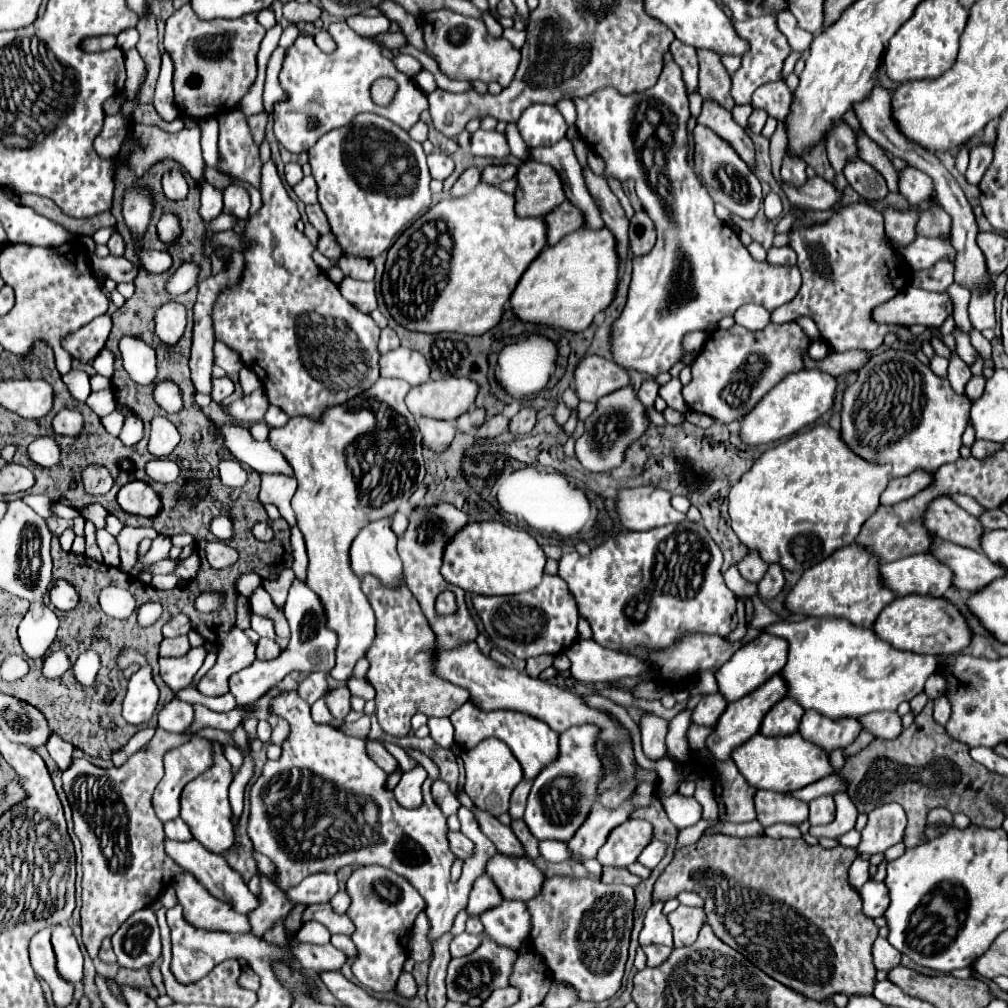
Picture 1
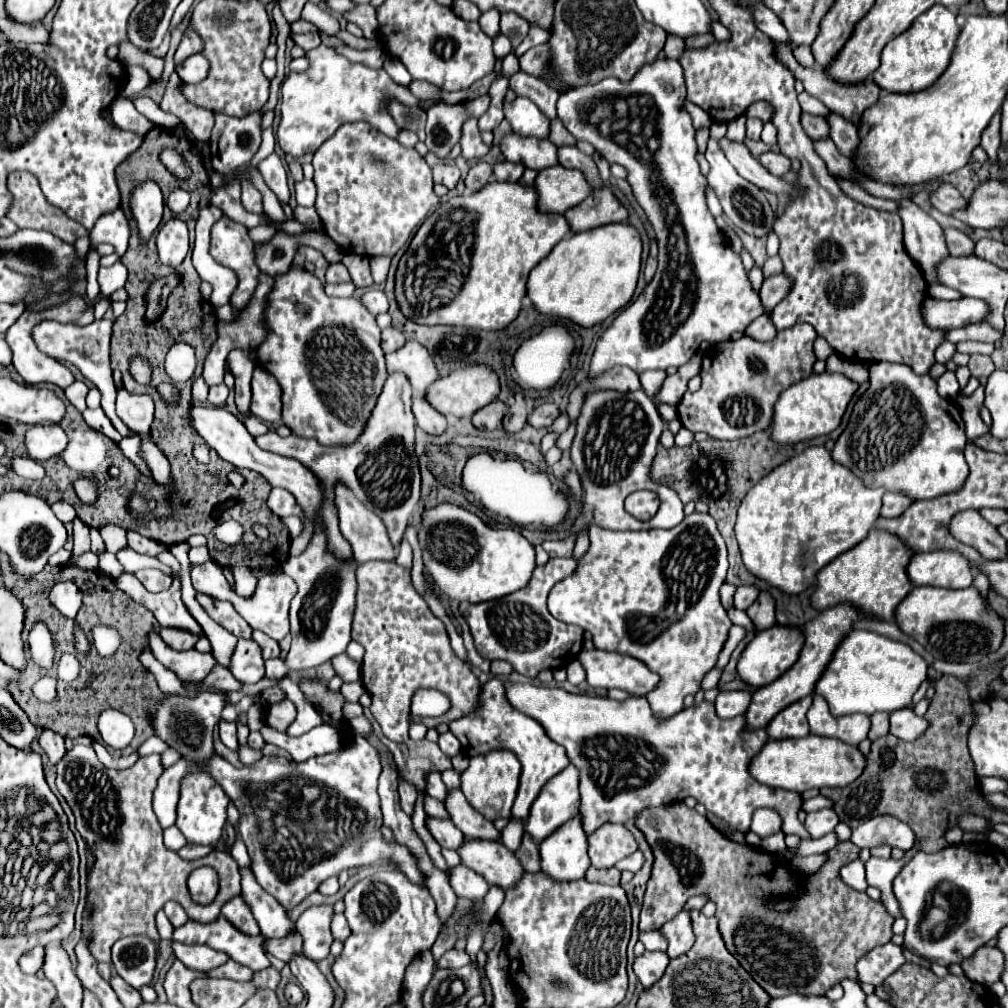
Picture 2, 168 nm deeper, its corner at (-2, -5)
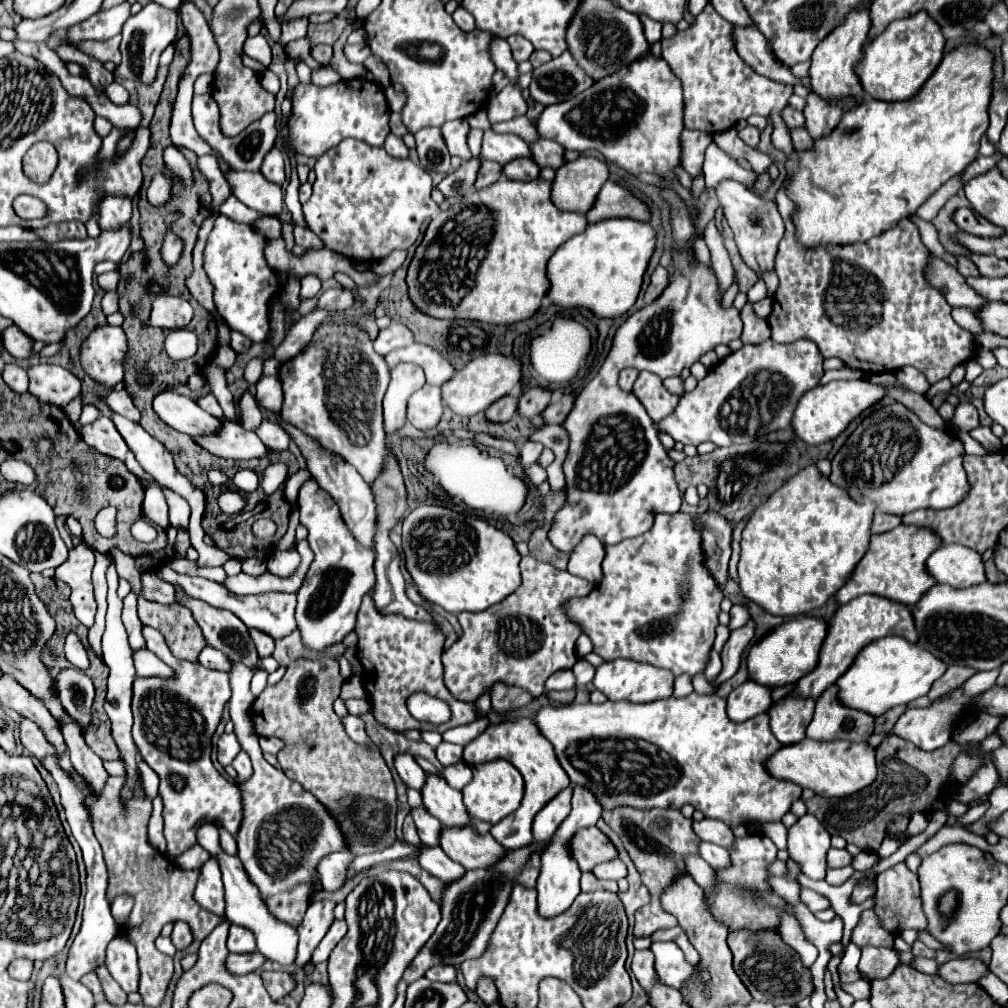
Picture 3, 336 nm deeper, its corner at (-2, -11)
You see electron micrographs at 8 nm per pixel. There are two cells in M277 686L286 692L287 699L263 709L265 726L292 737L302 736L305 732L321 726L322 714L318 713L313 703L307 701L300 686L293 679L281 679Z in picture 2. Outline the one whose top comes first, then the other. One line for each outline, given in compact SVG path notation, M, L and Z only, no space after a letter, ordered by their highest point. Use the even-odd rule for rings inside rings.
M281 679L277 681L277 686L286 692L287 699L293 702L297 715L288 727L286 734L292 737L302 736L305 732L321 726L323 723L322 714L318 713L313 703L307 701L305 694L300 690L300 686L293 682L293 679Z
M283 699L283 702L272 704L270 707L265 707L263 711L265 726L280 733L287 732L288 727L294 722L297 715L293 702L288 699Z

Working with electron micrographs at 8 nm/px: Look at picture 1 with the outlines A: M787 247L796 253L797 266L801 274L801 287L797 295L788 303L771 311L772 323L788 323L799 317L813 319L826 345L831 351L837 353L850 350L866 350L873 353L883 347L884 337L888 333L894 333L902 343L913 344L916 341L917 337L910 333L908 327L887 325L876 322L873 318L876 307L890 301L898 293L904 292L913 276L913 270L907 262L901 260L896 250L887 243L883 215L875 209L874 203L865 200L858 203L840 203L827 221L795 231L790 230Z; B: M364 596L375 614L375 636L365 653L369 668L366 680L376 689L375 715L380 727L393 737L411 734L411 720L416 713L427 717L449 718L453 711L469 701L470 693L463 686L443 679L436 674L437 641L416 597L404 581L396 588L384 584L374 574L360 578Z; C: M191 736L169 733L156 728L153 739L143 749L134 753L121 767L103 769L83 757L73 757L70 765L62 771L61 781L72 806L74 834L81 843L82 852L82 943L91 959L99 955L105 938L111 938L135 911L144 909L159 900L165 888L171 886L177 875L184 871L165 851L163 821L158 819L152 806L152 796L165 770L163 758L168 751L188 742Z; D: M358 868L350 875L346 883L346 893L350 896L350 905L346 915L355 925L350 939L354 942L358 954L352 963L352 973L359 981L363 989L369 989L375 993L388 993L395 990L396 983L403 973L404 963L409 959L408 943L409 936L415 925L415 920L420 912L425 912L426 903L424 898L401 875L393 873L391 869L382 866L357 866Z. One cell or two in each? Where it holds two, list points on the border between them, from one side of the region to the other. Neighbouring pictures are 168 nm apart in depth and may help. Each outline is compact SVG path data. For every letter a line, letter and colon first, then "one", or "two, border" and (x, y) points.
A: one
B: one
C: one
D: one

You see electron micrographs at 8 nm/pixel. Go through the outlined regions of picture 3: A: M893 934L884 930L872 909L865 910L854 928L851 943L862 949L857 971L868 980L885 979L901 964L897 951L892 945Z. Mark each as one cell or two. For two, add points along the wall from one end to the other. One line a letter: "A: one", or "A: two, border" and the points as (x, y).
A: two, border (891, 946), (866, 945), (861, 947)

